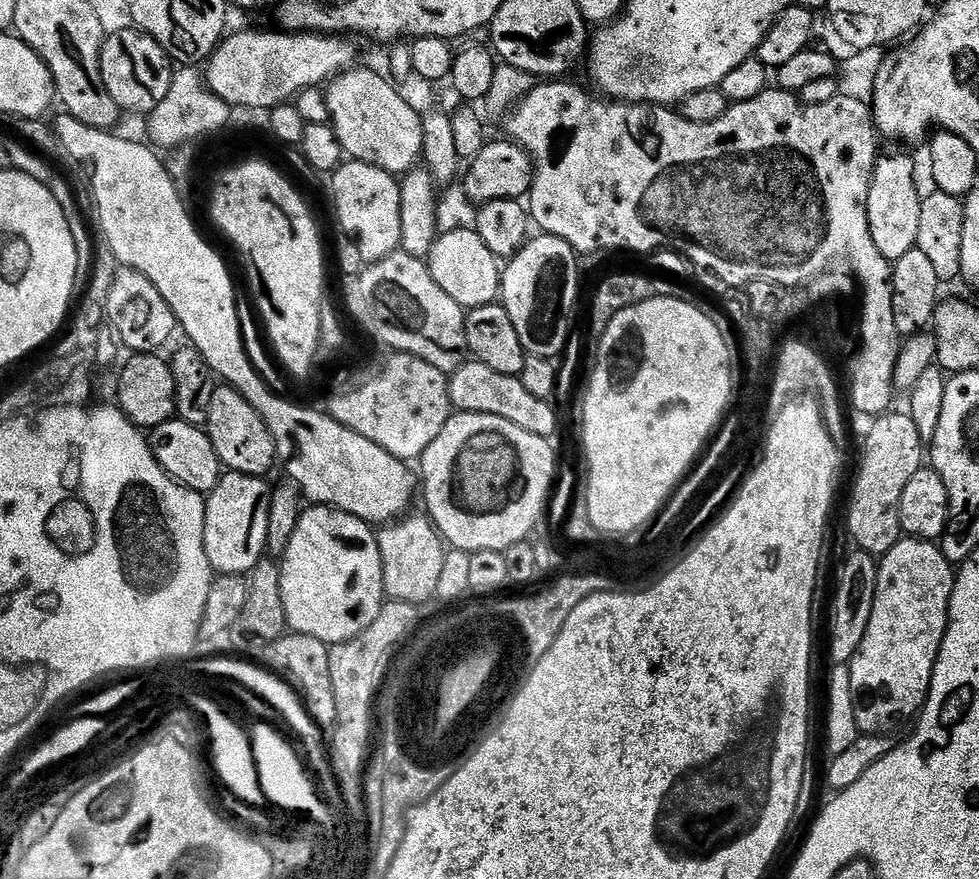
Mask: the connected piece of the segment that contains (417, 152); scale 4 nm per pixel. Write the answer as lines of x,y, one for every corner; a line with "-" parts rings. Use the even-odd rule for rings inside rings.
353,66
338,76
333,76
326,85
324,101
328,107
328,119
338,134
345,153
363,164
373,164
393,174
405,174
417,167
424,147
424,121
421,113
411,109
399,96
397,89
383,75
371,72
368,68

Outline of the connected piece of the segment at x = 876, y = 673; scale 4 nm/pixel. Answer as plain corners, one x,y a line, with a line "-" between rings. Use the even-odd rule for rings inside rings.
902,538
879,561
870,626
866,626
866,638
862,638
862,646
858,646
851,664
847,665
854,718
863,735
892,734
903,720
911,721
923,708
932,685
936,659
948,629
948,611
955,581
954,565
942,554
940,547
926,540

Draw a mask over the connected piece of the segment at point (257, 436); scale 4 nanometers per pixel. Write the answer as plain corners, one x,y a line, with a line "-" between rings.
213,387
208,397
208,422
206,431
214,450
218,450
221,465
229,472
241,472
247,476
267,477
268,471
278,464
274,438
262,422
262,418
233,388

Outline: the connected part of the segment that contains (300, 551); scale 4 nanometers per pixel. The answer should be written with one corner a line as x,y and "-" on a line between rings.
312,506
307,510
301,511
300,521
294,530
294,538
290,538
290,546
284,551
283,557
278,565
280,567
282,606
285,610
287,627
291,629
293,633
309,636
310,638
318,638
323,644
329,646
334,644
345,644
347,640
352,640
355,636
359,636
360,633
365,632
365,630
374,622
374,618
378,618
378,614
384,609
386,597
384,595
384,575
382,574
382,554
378,550
376,532
373,531
366,521
351,516
350,513
340,512
336,508
319,506

